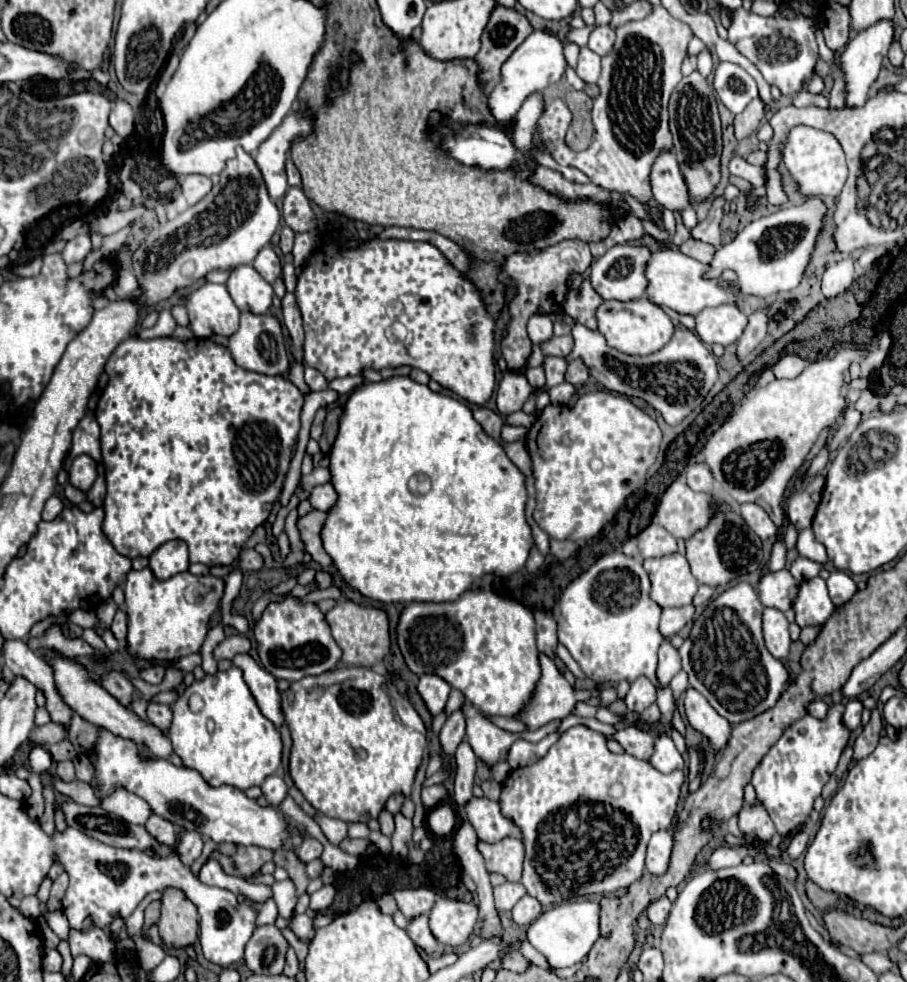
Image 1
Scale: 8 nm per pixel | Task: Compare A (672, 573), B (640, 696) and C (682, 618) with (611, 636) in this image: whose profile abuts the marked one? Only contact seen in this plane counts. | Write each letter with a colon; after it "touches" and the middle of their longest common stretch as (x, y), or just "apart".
A: touches (650, 586)
B: touches (647, 678)
C: touches (658, 625)

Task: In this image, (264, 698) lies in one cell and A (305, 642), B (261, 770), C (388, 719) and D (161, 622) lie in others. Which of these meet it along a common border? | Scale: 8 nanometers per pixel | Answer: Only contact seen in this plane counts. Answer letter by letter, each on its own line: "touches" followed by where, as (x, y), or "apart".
A: touches (267, 671)
B: touches (253, 696)
C: touches (281, 709)
D: apart

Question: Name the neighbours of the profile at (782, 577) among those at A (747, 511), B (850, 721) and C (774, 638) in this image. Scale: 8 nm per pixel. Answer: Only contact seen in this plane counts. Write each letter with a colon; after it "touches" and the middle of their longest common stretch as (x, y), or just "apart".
A: apart
B: apart
C: touches (774, 608)

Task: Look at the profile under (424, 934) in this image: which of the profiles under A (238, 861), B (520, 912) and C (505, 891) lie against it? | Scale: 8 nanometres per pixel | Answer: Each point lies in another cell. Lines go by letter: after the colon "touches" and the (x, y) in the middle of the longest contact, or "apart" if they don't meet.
A: apart
B: apart
C: apart

